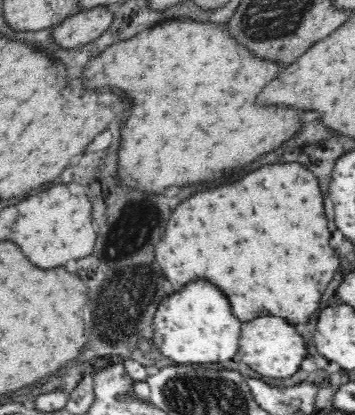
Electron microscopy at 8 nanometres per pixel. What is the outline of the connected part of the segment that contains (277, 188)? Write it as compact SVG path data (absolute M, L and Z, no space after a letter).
M275 163L263 165L229 185L193 193L181 201L169 217L161 241L155 245L155 259L177 291L193 279L215 283L227 295L233 313L243 323L259 315L277 315L289 323L307 323L319 311L321 297L339 267L339 255L329 239L331 231L315 175L299 163Z

